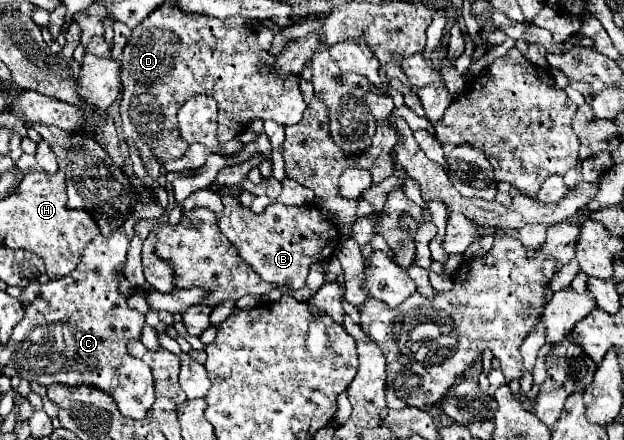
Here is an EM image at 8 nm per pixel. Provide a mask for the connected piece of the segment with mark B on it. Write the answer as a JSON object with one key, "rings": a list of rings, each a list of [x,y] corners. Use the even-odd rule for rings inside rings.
{"rings":[[[222,197],[224,211],[218,215],[218,227],[230,241],[234,241],[242,253],[242,259],[254,267],[254,271],[268,283],[276,283],[288,289],[302,289],[308,277],[310,265],[328,259],[338,241],[338,229],[324,221],[324,215],[314,205],[304,207],[268,207],[262,215],[250,213],[250,209],[238,203],[238,197]],[[238,227],[244,227],[238,237]],[[250,231],[250,239],[246,233]]]}

